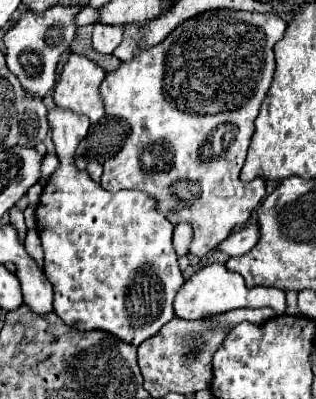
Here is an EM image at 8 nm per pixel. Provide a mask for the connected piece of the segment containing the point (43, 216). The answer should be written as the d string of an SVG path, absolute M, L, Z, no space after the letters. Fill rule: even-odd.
M55 107L47 111L47 121L61 167L53 173L51 181L43 189L37 207L37 233L45 253L43 273L55 291L53 311L67 325L73 325L79 331L107 331L121 341L139 347L175 317L173 297L185 279L177 265L177 253L171 243L173 225L157 211L155 197L141 191L105 191L89 177L87 171L79 171L75 167L75 147L81 143L81 139L85 139L89 129L89 119L85 115Z

